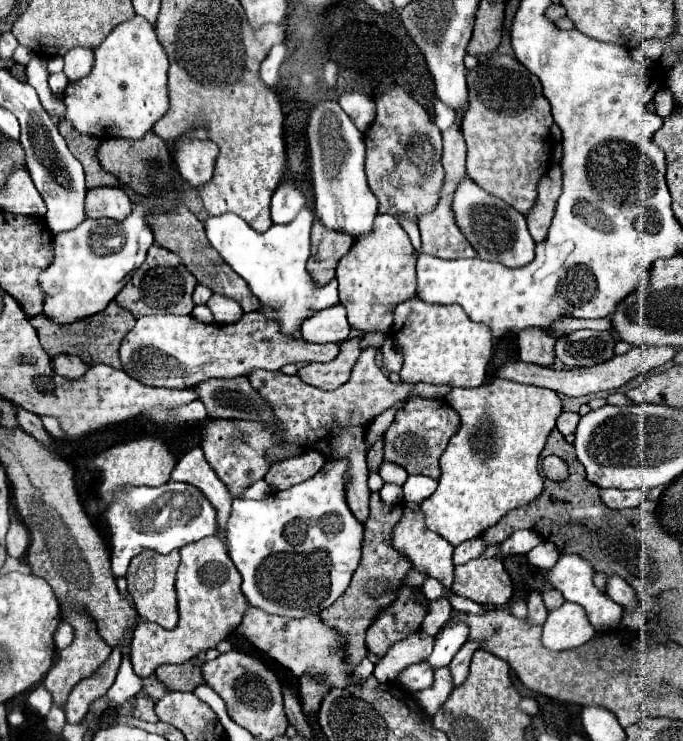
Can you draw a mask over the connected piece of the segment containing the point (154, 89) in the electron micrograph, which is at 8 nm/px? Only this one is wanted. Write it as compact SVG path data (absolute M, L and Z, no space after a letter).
M141 16L119 24L95 50L91 72L65 88L63 120L71 122L79 134L95 138L143 138L167 112L167 70L169 60L155 36L155 28Z

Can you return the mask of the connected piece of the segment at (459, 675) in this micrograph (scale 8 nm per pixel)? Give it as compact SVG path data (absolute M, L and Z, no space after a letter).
M465 642L465 646L459 650L459 654L455 656L455 660L449 664L451 668L451 674L453 674L453 684L459 686L465 682L467 678L467 672L469 672L469 662L471 662L471 656L475 650L479 650L481 644L479 642Z

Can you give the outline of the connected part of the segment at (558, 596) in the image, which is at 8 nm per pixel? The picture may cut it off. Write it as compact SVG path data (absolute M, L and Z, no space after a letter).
M549 590L549 592L545 592L543 594L543 600L545 600L545 606L549 608L549 610L553 610L553 608L559 608L563 602L565 602L565 598L563 598L563 594L559 592L559 590Z

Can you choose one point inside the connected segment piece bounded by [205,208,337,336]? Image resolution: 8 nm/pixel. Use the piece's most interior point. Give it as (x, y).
(273, 264)

